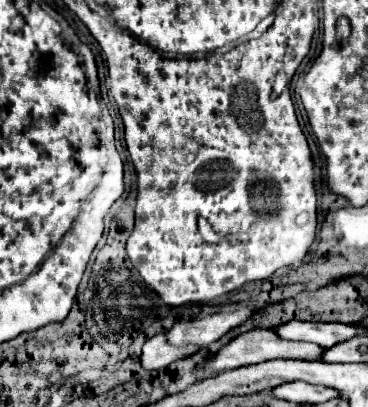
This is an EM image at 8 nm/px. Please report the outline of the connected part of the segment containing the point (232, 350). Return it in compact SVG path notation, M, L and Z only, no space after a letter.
M254 328L250 332L240 334L238 338L234 338L232 342L228 342L216 356L210 356L204 362L204 374L212 376L210 372L224 372L224 370L234 370L240 366L250 366L250 364L260 364L260 362L268 362L268 360L322 360L324 356L324 348L310 344L310 342L288 342L288 340L280 340L272 330L262 330L262 328Z

